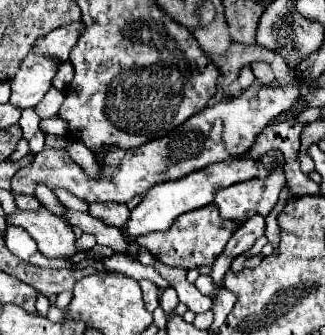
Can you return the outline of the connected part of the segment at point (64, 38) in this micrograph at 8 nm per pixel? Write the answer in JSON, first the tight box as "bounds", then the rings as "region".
{"bounds":[33,21,83,63],"region":[[[81,21],[69,23],[61,29],[47,33],[45,37],[39,37],[33,43],[33,51],[37,51],[41,57],[49,57],[49,59],[55,59],[59,63],[65,63],[69,59],[69,51],[75,47],[81,31],[83,31]]]}

